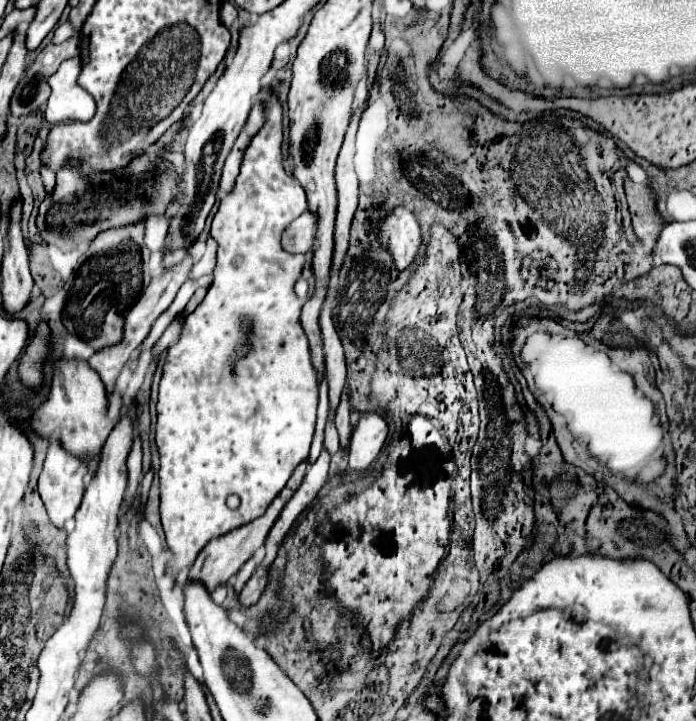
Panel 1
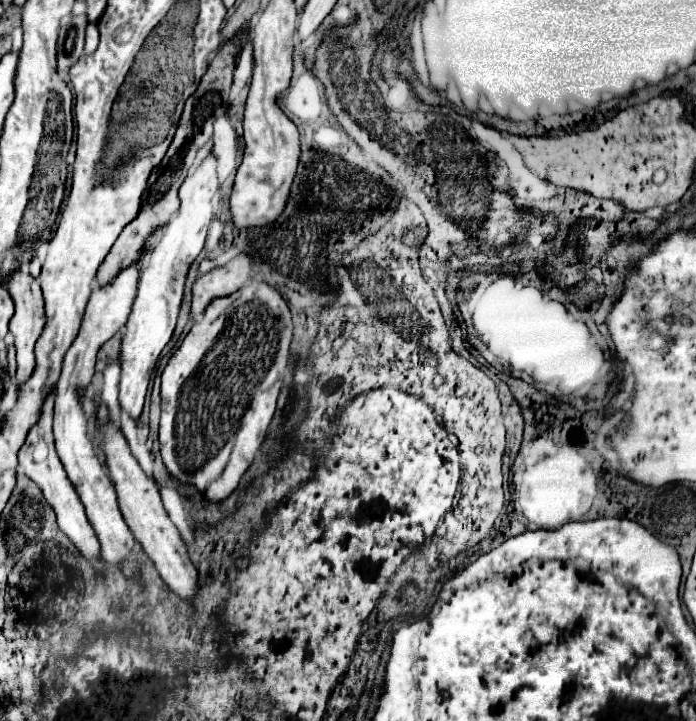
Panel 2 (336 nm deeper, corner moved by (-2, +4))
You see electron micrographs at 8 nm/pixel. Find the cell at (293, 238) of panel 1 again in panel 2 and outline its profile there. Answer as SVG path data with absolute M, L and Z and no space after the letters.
M239 254L223 266L199 276L193 284L193 312L205 312L213 298L229 296L237 292L247 280L251 272L249 256Z

